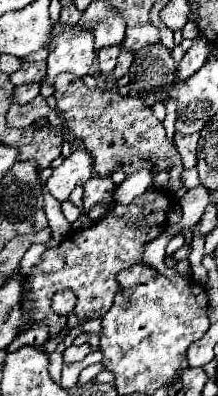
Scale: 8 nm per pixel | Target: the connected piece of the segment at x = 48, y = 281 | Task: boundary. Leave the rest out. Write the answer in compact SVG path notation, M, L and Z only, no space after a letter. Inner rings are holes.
M147 192L143 196L137 196L129 206L117 204L117 200L111 202L109 212L91 224L89 228L73 230L57 248L45 250L41 256L41 262L31 272L31 290L29 304L33 310L33 322L43 322L49 326L49 336L57 334L67 324L67 316L55 314L51 310L53 294L61 290L73 290L77 296L75 302L75 316L77 318L101 318L113 304L115 290L119 290L117 274L123 268L129 268L131 264L143 264L143 250L145 244L161 236L161 232L167 228L167 212L171 208L171 200L163 192ZM139 210L141 214L135 214ZM141 218L141 220L139 220ZM145 224L145 226L143 226Z

